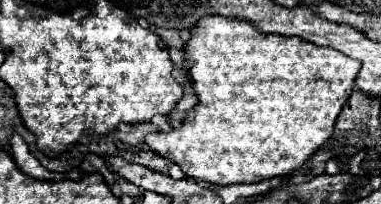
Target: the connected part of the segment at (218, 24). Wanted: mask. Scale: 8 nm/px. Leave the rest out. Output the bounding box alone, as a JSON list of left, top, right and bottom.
[147,17,359,185]

